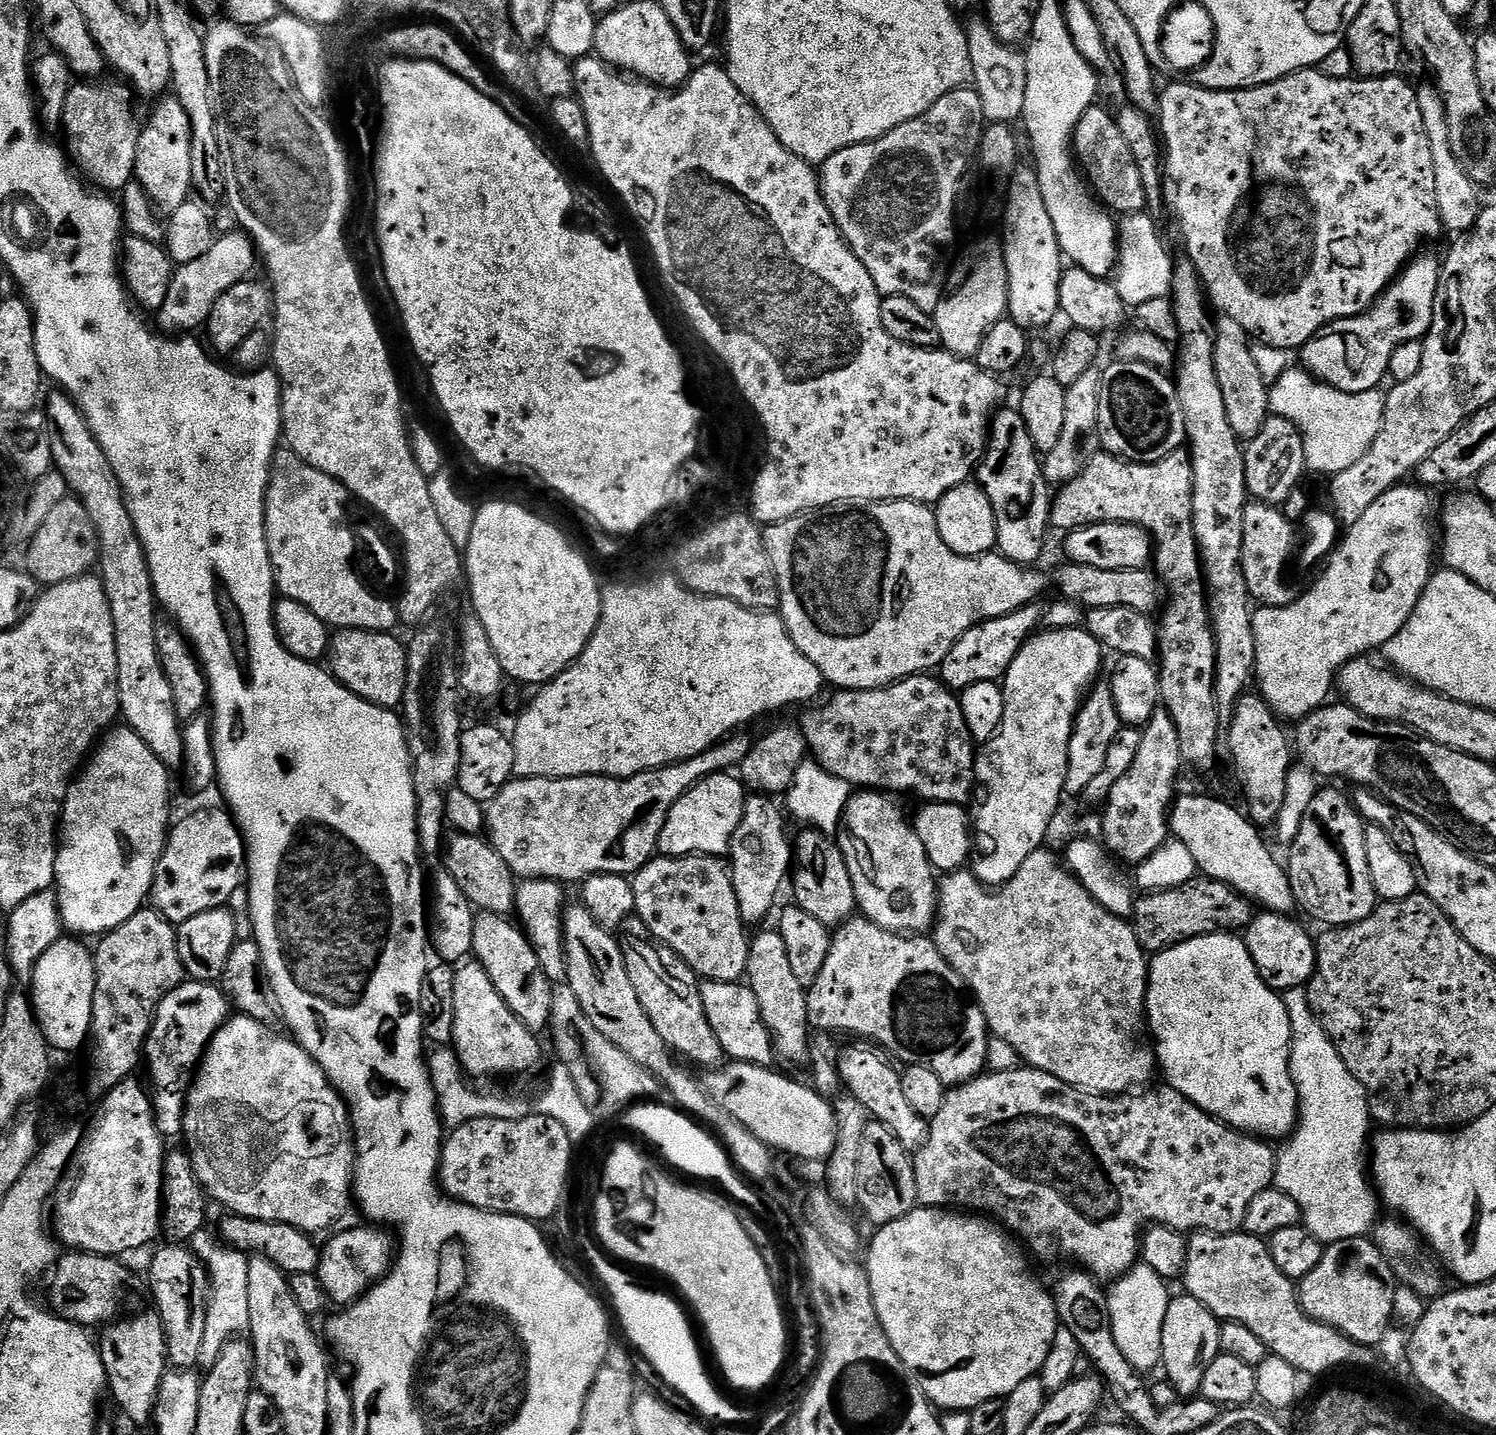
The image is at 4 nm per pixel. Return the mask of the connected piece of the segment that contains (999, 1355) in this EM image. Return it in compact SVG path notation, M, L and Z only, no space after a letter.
M917 1206L910 1214L877 1227L875 1232L876 1237L868 1248L866 1267L878 1318L882 1322L886 1338L890 1338L890 1346L894 1346L898 1358L902 1358L904 1365L915 1374L916 1381L937 1409L949 1408L952 1412L964 1414L987 1400L1004 1400L1020 1383L1033 1379L1039 1373L1040 1367L1046 1362L1046 1356L1050 1354L1050 1346L1058 1327L1056 1302L1053 1293L1049 1289L1047 1292L1040 1285L1040 1280L1032 1273L1027 1258L1012 1245L1013 1237L1003 1227L976 1214L957 1214L947 1208Z

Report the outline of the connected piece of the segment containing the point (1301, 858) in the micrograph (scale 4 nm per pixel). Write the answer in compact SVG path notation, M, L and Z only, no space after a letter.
M1324 788L1308 801L1308 809L1299 817L1300 829L1292 844L1292 857L1286 860L1288 877L1301 909L1305 908L1318 923L1328 928L1345 928L1370 914L1378 903L1374 878L1370 876L1370 862L1366 858L1366 821L1356 809L1353 797L1336 788Z

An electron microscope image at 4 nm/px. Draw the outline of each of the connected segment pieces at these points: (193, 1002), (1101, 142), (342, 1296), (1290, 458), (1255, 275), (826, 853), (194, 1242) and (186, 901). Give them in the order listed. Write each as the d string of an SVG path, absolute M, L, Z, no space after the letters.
M189 979L170 990L156 1007L156 1016L152 1019L152 1029L148 1032L148 1043L144 1045L143 1055L148 1060L148 1076L152 1079L150 1095L152 1111L156 1114L156 1125L161 1136L179 1137L184 1130L184 1110L186 1093L194 1079L194 1073L203 1057L208 1044L214 1038L230 1015L230 1001L215 983L204 984L200 980Z
M1100 106L1088 108L1078 122L1076 133L1072 135L1072 146L1087 183L1113 213L1135 214L1148 208L1148 195L1138 162L1130 152L1130 146L1126 146L1126 138L1122 138L1122 130L1118 130L1111 111L1108 113Z
M376 1226L368 1228L348 1228L345 1232L340 1232L337 1236L329 1238L320 1248L320 1261L316 1267L315 1274L320 1279L320 1285L329 1301L333 1305L341 1304L347 1306L356 1303L373 1284L380 1283L388 1275L394 1263L394 1240L387 1236L387 1231Z
M1269 415L1260 433L1247 441L1244 469L1248 495L1253 501L1273 506L1283 505L1287 496L1301 487L1300 479L1306 476L1304 439L1296 424L1281 416Z
M1306 68L1281 80L1257 88L1239 88L1237 92L1215 92L1185 82L1172 84L1159 93L1158 135L1162 141L1164 202L1167 211L1172 211L1180 219L1183 251L1196 266L1211 303L1216 303L1221 313L1245 328L1249 337L1261 336L1259 339L1271 349L1303 349L1308 340L1328 324L1367 312L1405 265L1421 251L1420 243L1436 240L1440 232L1445 231L1436 205L1434 154L1430 150L1430 138L1422 122L1416 88L1408 85L1402 77L1397 74L1339 80L1326 78L1326 74L1316 68Z
M811 826L803 829L804 833L794 840L794 867L790 872L791 883L796 883L795 907L806 910L806 914L818 918L822 926L835 930L847 920L852 919L857 911L856 891L846 866L844 849L829 833L821 832Z
M209 1229L199 1231L192 1236L188 1247L203 1262L208 1272L208 1292L205 1333L202 1334L202 1345L198 1354L198 1366L207 1370L212 1368L225 1345L237 1336L249 1333L249 1293L248 1261L249 1257L235 1248L222 1243Z
M212 808L209 812L192 812L185 820L175 821L174 827L169 831L167 840L164 841L164 853L160 856L160 861L156 867L154 874L154 882L152 883L152 891L150 893L151 903L154 905L157 912L171 920L173 925L179 926L182 922L186 922L186 918L194 918L194 914L202 914L202 910L214 910L215 908L223 908L229 903L228 899L235 894L236 891L241 891L242 881L246 876L246 849L244 846L244 838L240 835L240 829L236 826L236 821L232 819L227 811L219 812L218 809Z

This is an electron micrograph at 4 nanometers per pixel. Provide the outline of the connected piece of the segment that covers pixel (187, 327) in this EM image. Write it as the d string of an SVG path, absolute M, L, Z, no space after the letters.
M240 230L217 235L216 241L210 246L210 250L206 250L206 254L202 254L202 258L179 265L173 271L166 302L162 302L158 313L159 327L168 334L192 334L195 333L195 328L203 329L210 318L210 310L214 310L214 302L218 302L218 298L226 294L230 286L238 286L238 282L249 279L253 275L252 267L255 264L258 264L258 252L251 236Z

